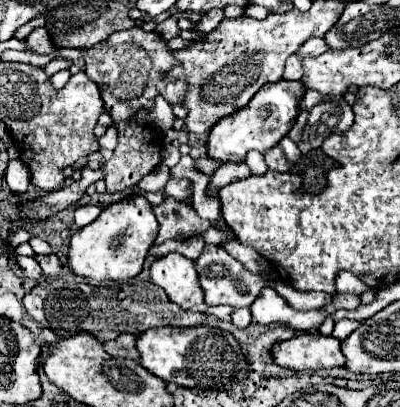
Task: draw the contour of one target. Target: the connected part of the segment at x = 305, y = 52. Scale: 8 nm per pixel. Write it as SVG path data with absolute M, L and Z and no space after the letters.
M309 38L301 50L297 50L297 54L301 58L307 58L307 56L321 56L325 50L329 50L329 46L325 44L325 38Z

